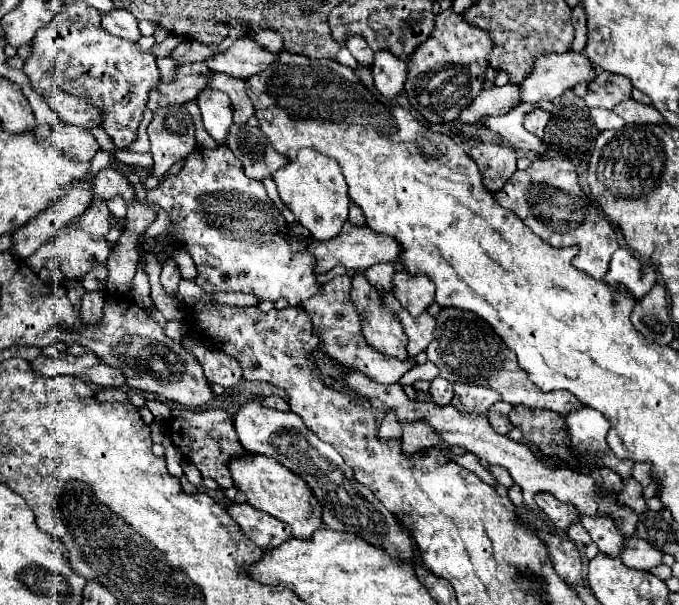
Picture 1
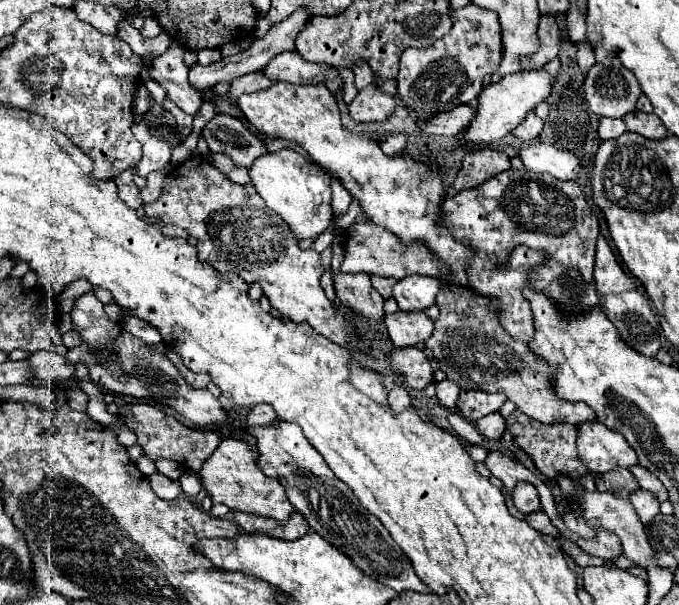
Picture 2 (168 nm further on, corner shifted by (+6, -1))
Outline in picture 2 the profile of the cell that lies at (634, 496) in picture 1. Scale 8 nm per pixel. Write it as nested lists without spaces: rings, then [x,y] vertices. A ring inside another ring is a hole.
[[[639,489],[639,491],[635,491],[629,499],[631,499],[631,503],[635,505],[635,511],[637,511],[637,515],[639,515],[639,519],[641,519],[643,523],[649,523],[649,521],[659,513],[659,501],[657,501],[657,497],[653,497],[653,493],[649,493],[649,491]]]

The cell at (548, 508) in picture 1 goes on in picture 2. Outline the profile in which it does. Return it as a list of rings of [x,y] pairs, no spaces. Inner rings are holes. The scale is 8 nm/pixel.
[[[519,481],[515,485],[515,489],[513,489],[513,503],[523,515],[529,515],[529,513],[541,509],[539,493],[529,481]]]

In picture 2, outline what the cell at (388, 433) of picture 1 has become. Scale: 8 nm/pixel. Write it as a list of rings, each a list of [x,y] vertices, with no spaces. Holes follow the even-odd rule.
[[[397,385],[397,387],[391,389],[391,393],[389,393],[389,403],[391,403],[397,411],[403,411],[405,407],[411,405],[409,391],[405,389],[405,385]]]

